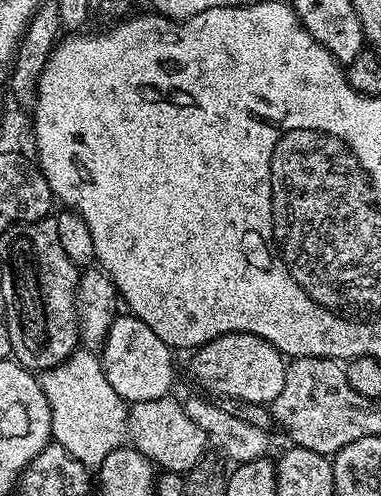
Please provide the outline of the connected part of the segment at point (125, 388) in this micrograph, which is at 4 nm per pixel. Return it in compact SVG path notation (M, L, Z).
M131 314L117 315L99 353L100 364L110 386L114 386L117 394L129 405L157 400L173 391L172 356L173 349L162 342L162 338L158 338L158 334L154 334L146 322Z

